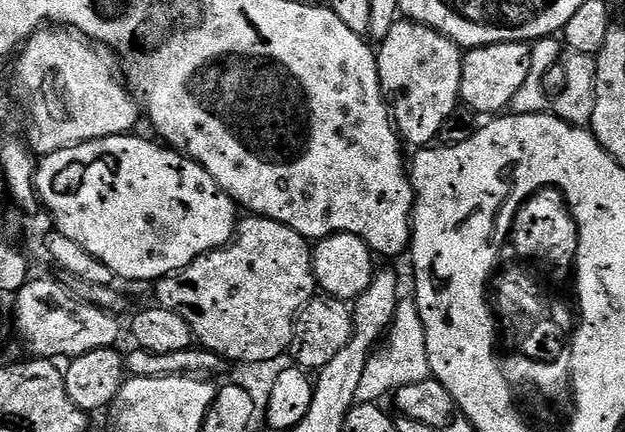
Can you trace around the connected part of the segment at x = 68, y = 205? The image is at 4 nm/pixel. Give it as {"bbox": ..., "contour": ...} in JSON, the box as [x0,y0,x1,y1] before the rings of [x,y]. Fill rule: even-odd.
{"bbox":[36,135,240,283],"contour":[[[127,135],[124,137],[105,137],[96,139],[88,143],[80,143],[76,147],[68,147],[64,151],[56,151],[52,155],[41,158],[38,161],[38,175],[36,184],[38,186],[38,196],[44,209],[54,216],[53,228],[59,233],[68,235],[88,255],[96,255],[108,267],[112,267],[115,278],[126,281],[150,281],[157,283],[162,277],[170,273],[178,273],[184,267],[188,267],[197,257],[205,253],[211,253],[214,249],[223,249],[225,245],[234,240],[234,235],[240,220],[239,206],[235,205],[233,199],[208,175],[208,171],[200,163],[196,163],[191,157],[183,155],[173,147],[167,147],[157,140],[145,141],[139,135]]]}

